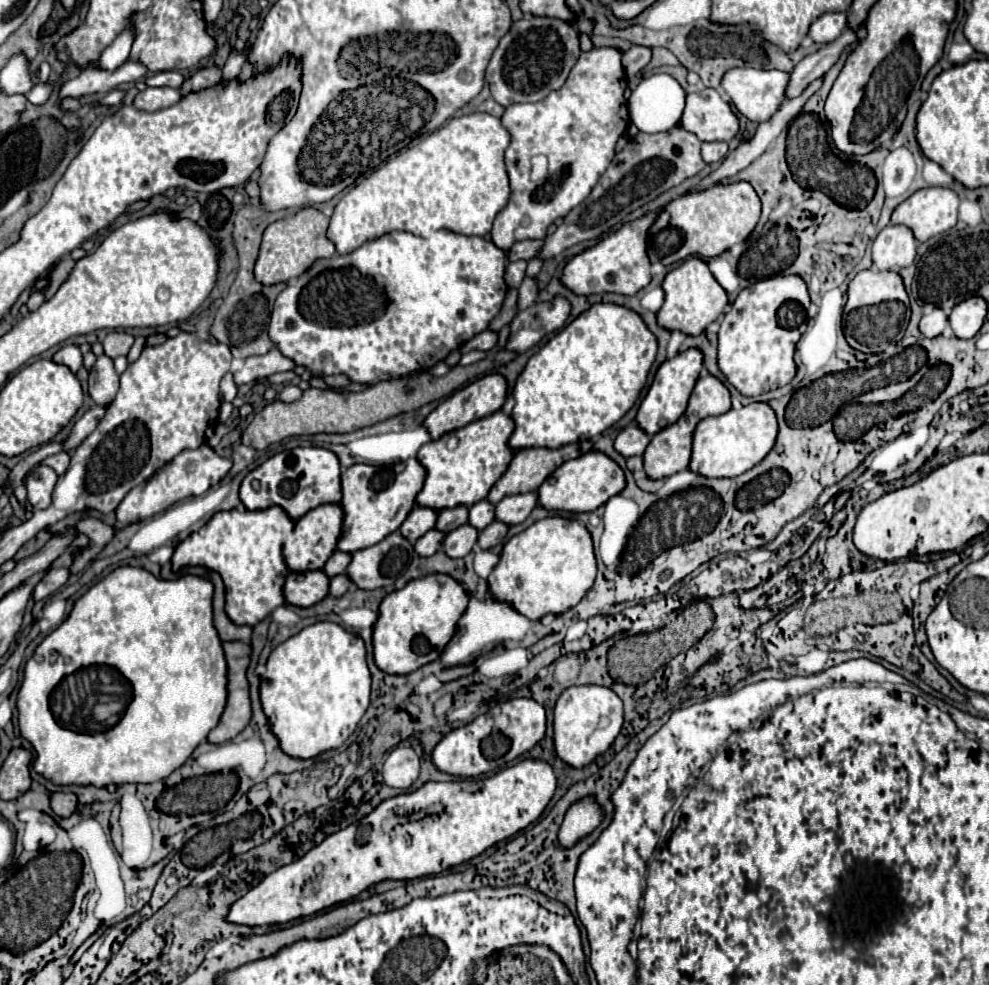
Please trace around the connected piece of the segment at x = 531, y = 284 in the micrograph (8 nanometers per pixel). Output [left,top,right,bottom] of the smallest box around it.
[518,278,538,310]

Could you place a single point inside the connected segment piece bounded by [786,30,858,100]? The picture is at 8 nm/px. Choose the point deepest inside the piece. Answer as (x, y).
(814, 66)

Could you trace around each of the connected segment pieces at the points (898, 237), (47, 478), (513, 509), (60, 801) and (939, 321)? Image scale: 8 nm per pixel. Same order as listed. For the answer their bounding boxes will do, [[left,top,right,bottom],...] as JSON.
[[872,224,916,270],[26,464,58,510],[496,492,538,524],[52,792,76,818],[920,304,948,338]]

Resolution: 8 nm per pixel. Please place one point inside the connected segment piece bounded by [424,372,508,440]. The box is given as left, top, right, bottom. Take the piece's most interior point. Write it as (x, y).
(487, 395)

